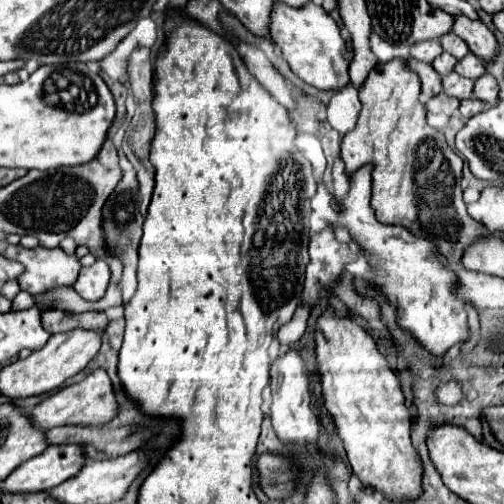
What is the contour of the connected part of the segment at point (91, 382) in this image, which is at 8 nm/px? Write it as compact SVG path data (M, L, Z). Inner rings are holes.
M97 369L91 375L87 375L85 381L67 385L67 387L61 387L59 391L55 391L51 397L41 401L27 417L37 429L49 431L53 427L61 427L61 425L83 425L83 427L105 425L115 417L115 413L117 413L117 401L113 395L111 381L103 369Z

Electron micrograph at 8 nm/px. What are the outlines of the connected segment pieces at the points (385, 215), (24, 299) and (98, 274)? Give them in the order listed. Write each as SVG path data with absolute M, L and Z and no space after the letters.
M397 57L387 63L379 63L367 79L363 81L359 89L359 101L361 101L361 113L359 121L353 131L349 131L343 137L341 143L341 159L345 161L345 175L351 177L357 169L363 165L371 165L371 177L373 177L373 209L377 213L377 219L387 225L403 225L413 235L429 239L435 243L437 253L447 263L461 263L463 251L473 245L479 237L491 235L483 223L475 223L461 197L461 157L451 151L451 147L445 141L445 135L441 135L437 129L427 125L427 109L419 101L421 93L421 81L417 73L413 73L407 67L407 61Z
M21 291L15 299L13 299L13 309L25 309L25 307L37 307L37 299L31 295L31 293L27 293L27 291Z
M95 261L91 267L83 267L79 273L77 283L73 285L73 289L87 301L97 301L105 295L107 285L109 285L109 277L111 277L111 269L105 261Z

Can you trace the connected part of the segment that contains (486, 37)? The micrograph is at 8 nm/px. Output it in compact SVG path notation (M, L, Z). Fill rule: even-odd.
M455 17L455 25L453 31L467 41L471 53L475 53L477 57L485 59L485 61L493 61L499 45L495 35L485 27L483 21L473 21L467 17Z

